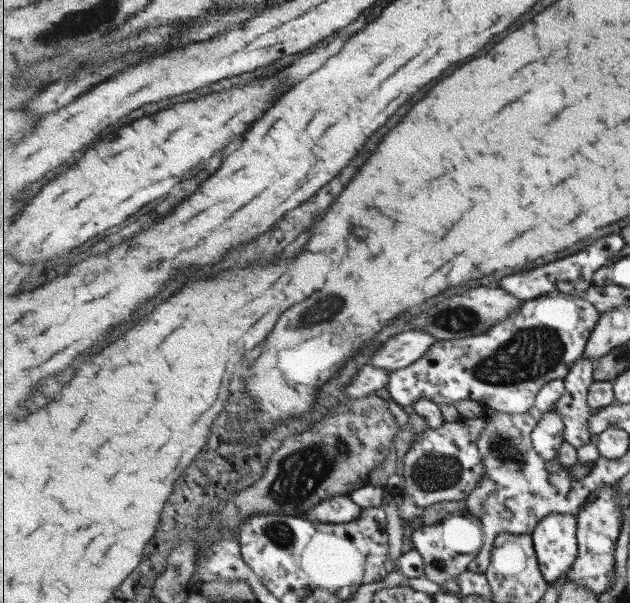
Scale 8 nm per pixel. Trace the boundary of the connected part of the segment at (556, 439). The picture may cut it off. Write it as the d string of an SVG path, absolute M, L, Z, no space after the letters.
M555 408L544 412L532 433L533 445L547 461L559 455L559 449L565 441L565 422L563 422L563 416Z

